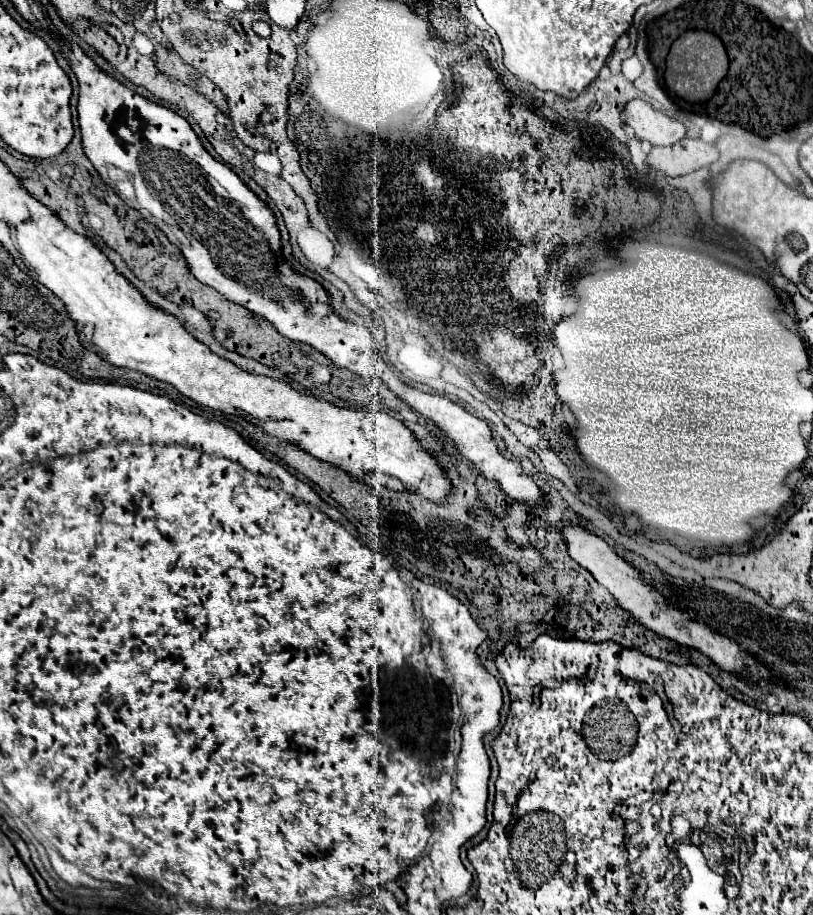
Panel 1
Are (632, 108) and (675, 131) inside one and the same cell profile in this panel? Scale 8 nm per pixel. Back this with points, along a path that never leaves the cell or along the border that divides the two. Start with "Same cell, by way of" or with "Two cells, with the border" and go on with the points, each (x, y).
Same cell, by way of (653, 120)

